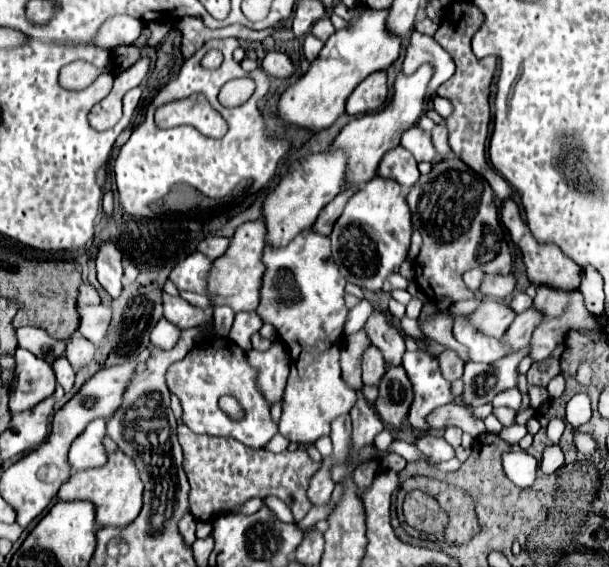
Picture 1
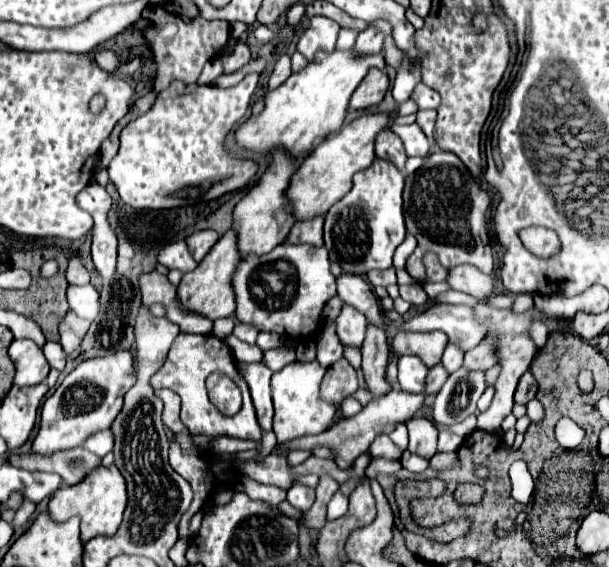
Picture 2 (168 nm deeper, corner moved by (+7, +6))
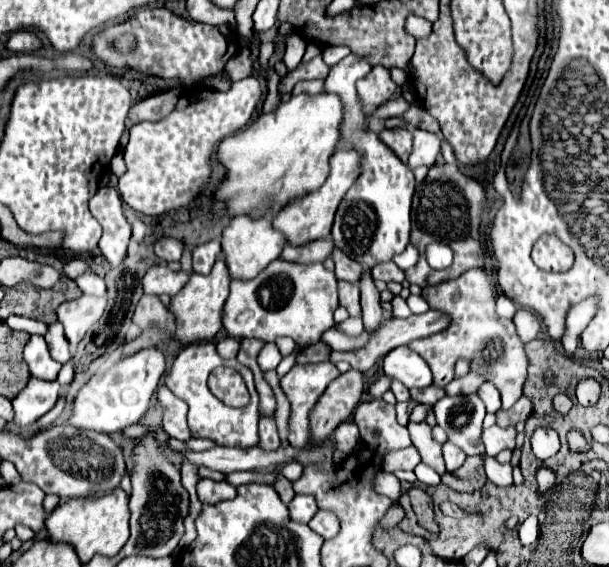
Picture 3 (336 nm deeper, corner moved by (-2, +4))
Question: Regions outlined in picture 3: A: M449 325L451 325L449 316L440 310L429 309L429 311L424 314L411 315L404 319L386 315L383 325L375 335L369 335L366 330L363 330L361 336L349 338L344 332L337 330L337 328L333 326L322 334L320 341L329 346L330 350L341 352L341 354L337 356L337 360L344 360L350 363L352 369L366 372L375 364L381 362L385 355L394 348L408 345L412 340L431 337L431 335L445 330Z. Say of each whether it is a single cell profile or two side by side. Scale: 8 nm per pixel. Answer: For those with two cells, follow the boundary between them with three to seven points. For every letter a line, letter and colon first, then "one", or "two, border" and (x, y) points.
A: two, border (370, 335), (367, 342), (361, 348), (341, 352)

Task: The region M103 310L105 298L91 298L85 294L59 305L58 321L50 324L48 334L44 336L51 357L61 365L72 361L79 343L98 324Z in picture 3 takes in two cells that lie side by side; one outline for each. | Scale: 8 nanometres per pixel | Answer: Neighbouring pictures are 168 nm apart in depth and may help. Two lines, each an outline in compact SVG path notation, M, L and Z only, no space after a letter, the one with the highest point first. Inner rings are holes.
M85 294L77 300L65 301L58 306L56 316L64 328L72 355L75 355L79 343L86 338L87 333L98 324L103 310L105 298L91 298Z
M59 321L50 324L48 334L44 336L51 357L60 362L61 365L72 361L72 353L70 353L69 341L64 334L64 328Z

